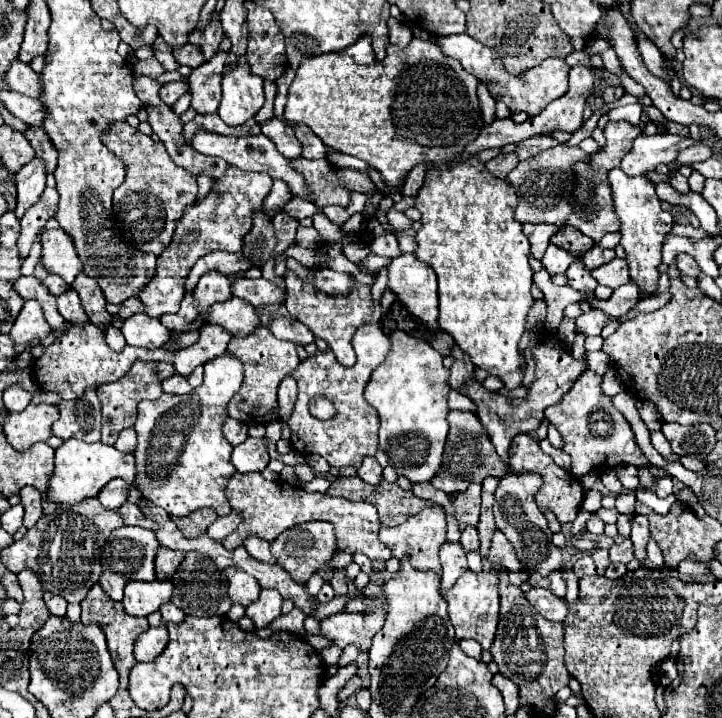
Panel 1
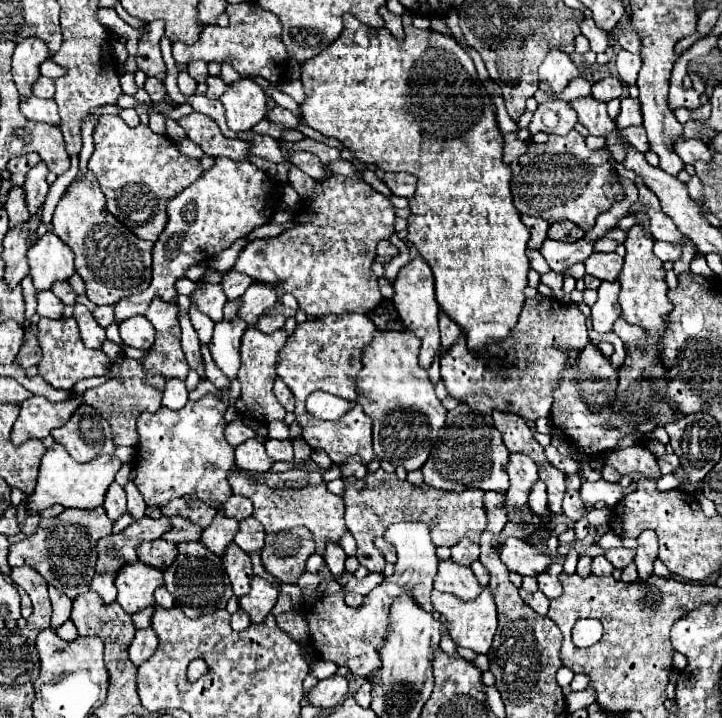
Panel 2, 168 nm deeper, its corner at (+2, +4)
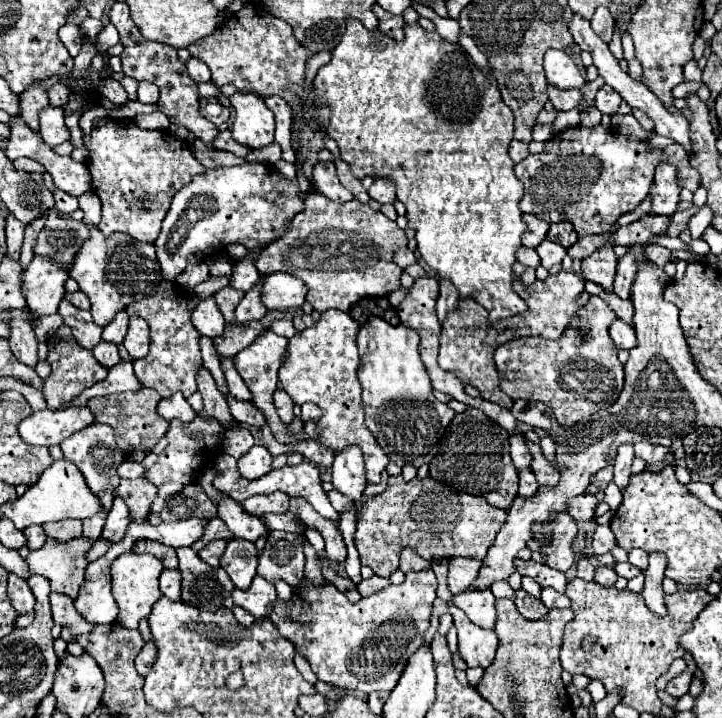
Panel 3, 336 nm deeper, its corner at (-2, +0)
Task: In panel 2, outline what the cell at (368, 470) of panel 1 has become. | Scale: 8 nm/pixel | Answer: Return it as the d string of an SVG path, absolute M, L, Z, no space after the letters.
M349 458L343 466L343 476L355 476L355 478L363 478L367 474L367 466L359 460L359 458Z

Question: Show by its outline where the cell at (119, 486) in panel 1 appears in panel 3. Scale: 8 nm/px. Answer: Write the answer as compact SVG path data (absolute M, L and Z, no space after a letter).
M115 498L113 508L111 508L107 522L103 526L101 538L107 542L117 542L125 536L127 526L129 526L129 508L125 506L125 502L121 498Z

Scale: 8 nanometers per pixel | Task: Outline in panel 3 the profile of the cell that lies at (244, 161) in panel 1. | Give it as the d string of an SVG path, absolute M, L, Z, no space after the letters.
M115 2L109 10L109 22L117 28L119 32L119 42L123 44L123 52L121 52L121 72L125 76L131 76L135 80L147 80L159 86L159 110L163 114L167 114L167 118L177 124L177 126L185 126L189 128L195 138L199 138L207 148L213 148L213 140L219 134L219 130L215 128L215 124L211 124L207 118L201 116L199 112L199 90L197 90L197 82L193 82L189 78L189 74L185 72L185 62L179 60L177 50L173 50L167 44L159 44L159 42L149 42L141 36L141 32L137 30L135 22L129 16L129 6L125 2Z

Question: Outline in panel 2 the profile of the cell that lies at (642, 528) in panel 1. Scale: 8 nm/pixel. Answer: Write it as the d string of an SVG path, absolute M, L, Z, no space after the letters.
M645 530L637 536L637 550L635 550L635 564L643 580L651 576L655 558L657 558L657 534L653 530Z

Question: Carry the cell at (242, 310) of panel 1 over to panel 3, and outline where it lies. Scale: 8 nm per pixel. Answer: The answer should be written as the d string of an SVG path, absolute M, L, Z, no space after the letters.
M283 272L265 276L263 302L269 310L301 308L301 304L305 302L305 296L307 296L307 288L303 280Z

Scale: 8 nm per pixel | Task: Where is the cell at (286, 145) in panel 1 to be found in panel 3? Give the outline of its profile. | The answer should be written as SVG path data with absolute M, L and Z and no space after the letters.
M319 162L313 168L313 178L315 178L315 186L321 194L325 194L329 200L333 202L349 202L353 200L353 194L341 186L337 174L335 174L335 166L331 162Z

